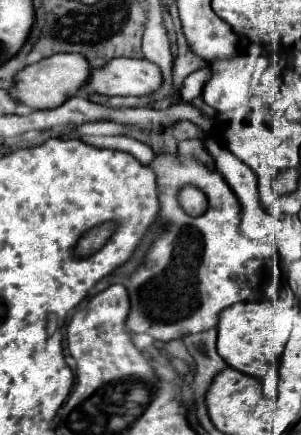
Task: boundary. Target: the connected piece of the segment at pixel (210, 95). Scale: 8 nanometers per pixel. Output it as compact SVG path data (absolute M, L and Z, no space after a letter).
M244 56L210 62L210 68L214 74L202 92L202 98L208 106L218 112L226 112L248 100L250 70L246 68Z

